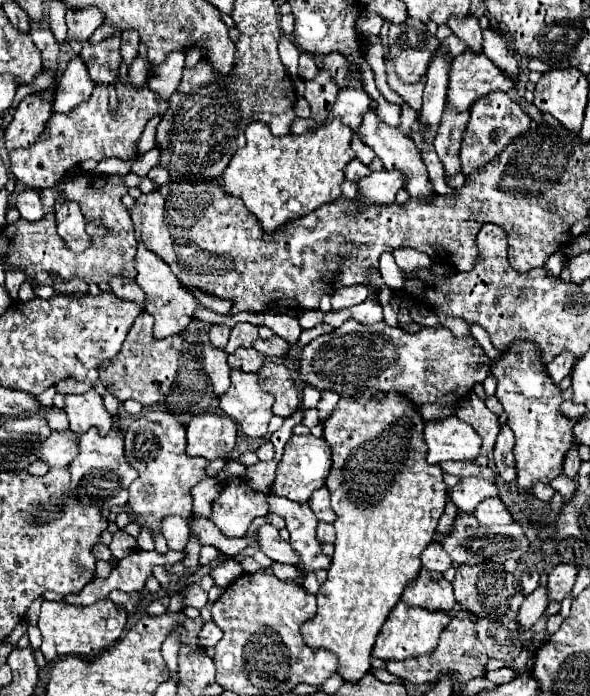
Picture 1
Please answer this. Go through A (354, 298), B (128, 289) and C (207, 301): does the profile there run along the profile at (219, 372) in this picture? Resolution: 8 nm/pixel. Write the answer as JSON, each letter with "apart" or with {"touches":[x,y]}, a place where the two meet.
{"A":"apart","B":"apart","C":"apart"}

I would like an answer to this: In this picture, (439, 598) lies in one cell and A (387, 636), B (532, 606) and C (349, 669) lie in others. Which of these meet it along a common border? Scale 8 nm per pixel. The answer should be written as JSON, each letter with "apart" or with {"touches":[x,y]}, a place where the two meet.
{"A":{"touches":[425,607]},"B":"apart","C":{"touches":[410,581]}}

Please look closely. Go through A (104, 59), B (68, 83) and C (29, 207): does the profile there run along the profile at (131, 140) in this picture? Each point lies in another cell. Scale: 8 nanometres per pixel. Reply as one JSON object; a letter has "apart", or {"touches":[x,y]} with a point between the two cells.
{"A":{"touches":[103,84]},"B":{"touches":[76,104]},"C":{"touches":[29,188]}}

